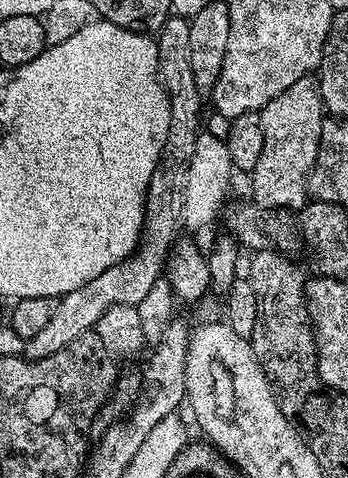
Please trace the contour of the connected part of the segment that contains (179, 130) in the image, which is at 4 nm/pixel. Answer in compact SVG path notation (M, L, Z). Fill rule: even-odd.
M170 16L158 31L155 39L160 61L160 81L168 94L170 104L170 128L166 132L166 144L160 153L160 162L150 176L148 195L144 205L144 233L135 254L126 260L106 268L102 276L94 276L82 288L64 294L54 308L54 317L44 325L34 337L23 343L23 357L28 360L54 356L61 348L66 348L70 340L95 331L102 312L114 304L136 306L150 288L162 277L170 251L181 233L186 204L186 172L190 172L190 156L194 156L194 144L200 135L200 101L202 95L198 84L194 84L194 71L190 68L190 21L179 16Z

